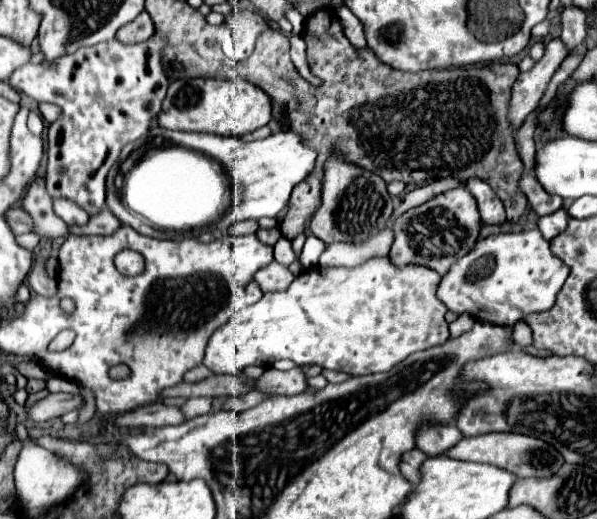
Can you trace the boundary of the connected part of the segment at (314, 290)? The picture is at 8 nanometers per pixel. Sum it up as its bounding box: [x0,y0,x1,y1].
[203,258,447,374]

